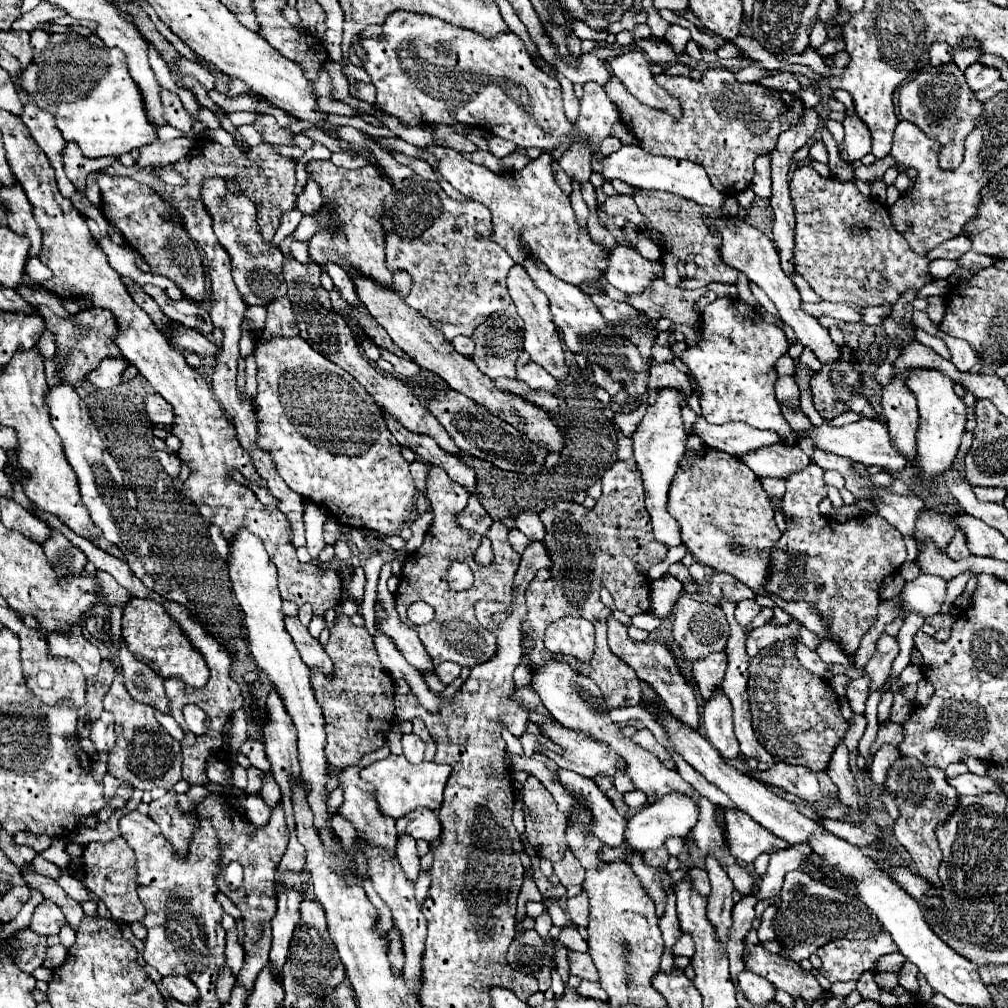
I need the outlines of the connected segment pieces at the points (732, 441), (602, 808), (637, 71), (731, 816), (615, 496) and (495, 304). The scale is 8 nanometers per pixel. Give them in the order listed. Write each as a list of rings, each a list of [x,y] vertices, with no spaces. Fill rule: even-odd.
[[[703,417],[697,419],[693,433],[699,435],[707,443],[707,447],[725,451],[733,457],[743,457],[747,453],[777,445],[777,443],[787,443],[785,437],[773,431],[759,431],[749,427],[747,423],[711,425]]]
[[[567,769],[559,771],[559,779],[571,793],[581,793],[587,801],[587,807],[593,809],[593,833],[599,835],[599,839],[607,841],[607,845],[611,847],[623,847],[627,819],[615,811],[615,807],[601,793],[595,781]]]
[[[629,51],[611,61],[613,75],[627,87],[627,91],[639,99],[643,105],[653,109],[661,109],[669,113],[673,119],[683,115],[679,101],[665,91],[661,85],[655,83],[651,73],[651,63],[641,51]]]
[[[725,809],[727,823],[727,843],[731,847],[731,855],[739,863],[753,863],[761,853],[773,853],[779,849],[787,849],[789,843],[775,837],[771,831],[753,821],[747,813],[739,809]]]
[[[629,457],[629,459],[623,459],[623,461],[615,461],[613,467],[609,471],[605,471],[605,475],[603,475],[603,493],[601,493],[601,499],[595,503],[595,509],[587,511],[583,505],[577,505],[573,501],[567,501],[567,503],[559,501],[553,507],[545,509],[539,517],[541,517],[541,521],[545,525],[545,531],[547,531],[547,541],[543,541],[543,543],[545,543],[547,551],[551,553],[553,567],[549,569],[551,579],[547,579],[547,581],[531,581],[527,591],[525,591],[527,617],[523,621],[523,637],[533,639],[533,647],[531,647],[531,653],[529,653],[531,667],[535,669],[535,665],[539,665],[539,661],[547,661],[551,657],[559,659],[559,661],[567,661],[575,671],[581,671],[585,677],[593,679],[599,685],[609,709],[639,705],[641,703],[641,681],[639,681],[637,673],[627,663],[623,663],[617,655],[611,653],[611,649],[607,645],[607,617],[611,615],[611,611],[599,599],[599,589],[605,587],[613,595],[617,609],[625,611],[627,615],[637,615],[637,613],[651,611],[651,583],[649,583],[647,571],[653,565],[661,563],[665,559],[665,555],[667,555],[667,547],[663,543],[655,541],[655,537],[651,533],[651,517],[649,517],[649,513],[645,509],[643,481],[639,477],[639,469],[635,465],[635,459]],[[565,615],[583,617],[583,619],[593,623],[593,627],[595,627],[595,669],[587,669],[589,667],[587,663],[581,663],[571,655],[553,655],[545,648],[543,641],[545,629],[553,621],[557,621],[557,619],[561,619]]]
[[[419,175],[393,185],[393,193],[383,199],[381,225],[385,229],[387,269],[407,271],[413,287],[405,302],[423,313],[447,341],[471,333],[495,311],[511,305],[505,279],[507,269],[515,265],[499,245],[491,243],[491,215],[477,201],[459,203],[451,199],[439,183]]]

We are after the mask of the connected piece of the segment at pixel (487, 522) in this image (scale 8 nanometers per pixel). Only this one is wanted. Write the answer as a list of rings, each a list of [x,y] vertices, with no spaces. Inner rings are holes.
[[[469,497],[467,507],[461,513],[457,513],[457,523],[459,523],[459,527],[463,527],[467,531],[475,531],[475,533],[485,535],[493,520],[481,503],[477,501],[477,497]]]

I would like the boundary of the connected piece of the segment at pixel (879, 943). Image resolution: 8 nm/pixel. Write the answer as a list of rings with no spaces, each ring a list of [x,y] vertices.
[[[885,929],[863,941],[835,939],[817,951],[821,959],[819,973],[831,983],[857,981],[865,971],[875,971],[881,955],[895,951],[897,945]]]

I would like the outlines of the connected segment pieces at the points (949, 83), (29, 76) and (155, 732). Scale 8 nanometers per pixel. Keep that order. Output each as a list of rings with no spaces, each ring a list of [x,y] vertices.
[[[945,63],[941,67],[925,67],[917,77],[905,81],[899,87],[899,113],[905,121],[915,123],[931,139],[939,139],[941,153],[939,161],[943,169],[957,169],[963,161],[963,141],[967,133],[975,127],[975,121],[981,113],[983,103],[973,97],[973,91],[967,89],[963,71],[955,63]]]
[[[53,33],[47,47],[23,69],[21,79],[33,103],[55,115],[65,141],[77,143],[89,159],[121,157],[157,139],[143,113],[139,89],[135,89],[135,81],[127,73],[123,53],[107,49],[93,33]]]
[[[115,673],[115,681],[105,695],[105,709],[115,713],[115,731],[117,743],[109,751],[107,769],[113,777],[131,783],[135,789],[151,791],[153,787],[171,789],[181,781],[181,745],[175,741],[155,719],[155,711],[149,705],[137,703],[131,699],[123,685],[123,673]]]

